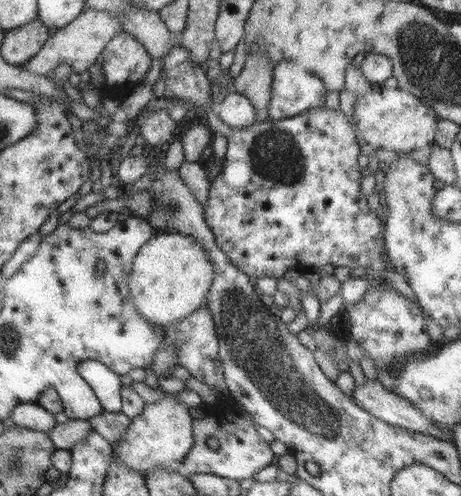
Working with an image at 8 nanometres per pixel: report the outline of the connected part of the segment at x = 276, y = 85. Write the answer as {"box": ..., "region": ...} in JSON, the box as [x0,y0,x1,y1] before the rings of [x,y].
{"box":[268,61,330,119],"region":[[[280,61],[273,75],[272,96],[268,103],[270,119],[291,118],[325,105],[325,96],[330,90],[311,72],[298,69],[290,61]]]}

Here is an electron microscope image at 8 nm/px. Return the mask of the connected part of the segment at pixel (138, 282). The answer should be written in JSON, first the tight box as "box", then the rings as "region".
{"box":[129,232,214,328],"region":[[[179,232],[157,233],[142,245],[134,259],[132,275],[129,278],[130,294],[141,317],[164,328],[169,324],[184,320],[199,306],[206,304],[213,278],[214,268],[212,268],[211,256],[203,244],[194,237]]]}

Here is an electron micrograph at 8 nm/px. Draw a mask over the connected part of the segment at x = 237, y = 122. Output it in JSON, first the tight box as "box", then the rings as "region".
{"box":[217,90,257,128],"region":[[[236,90],[217,104],[217,112],[220,120],[230,128],[250,127],[257,122],[254,103]]]}

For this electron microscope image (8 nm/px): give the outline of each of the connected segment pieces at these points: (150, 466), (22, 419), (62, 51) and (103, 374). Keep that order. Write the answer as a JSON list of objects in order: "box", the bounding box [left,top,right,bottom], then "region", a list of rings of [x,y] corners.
[{"box":[112,391,196,476],"region":[[[162,391],[161,399],[154,404],[146,403],[142,413],[132,418],[123,437],[112,443],[113,460],[118,460],[118,463],[122,463],[122,465],[126,464],[130,471],[142,473],[144,476],[154,469],[183,472],[184,458],[193,445],[192,425],[196,420],[194,416],[189,415],[188,409],[189,406],[179,400],[177,396],[173,396],[173,393]]]},{"box":[10,402,56,432],"region":[[[23,402],[12,411],[10,418],[15,426],[37,430],[38,432],[50,432],[56,425],[55,414],[42,408],[37,402]]]},{"box":[20,8,124,75],"region":[[[87,8],[73,22],[57,29],[56,34],[48,37],[40,52],[20,66],[30,70],[32,74],[44,75],[50,74],[56,67],[64,64],[72,67],[73,71],[77,73],[86,69],[90,70],[96,64],[98,56],[103,54],[108,42],[122,31],[124,31],[124,26],[116,16]]]},{"box":[78,359,122,412],"region":[[[94,359],[83,360],[78,363],[78,374],[95,392],[104,411],[121,412],[122,408],[122,380],[109,366]]]}]

